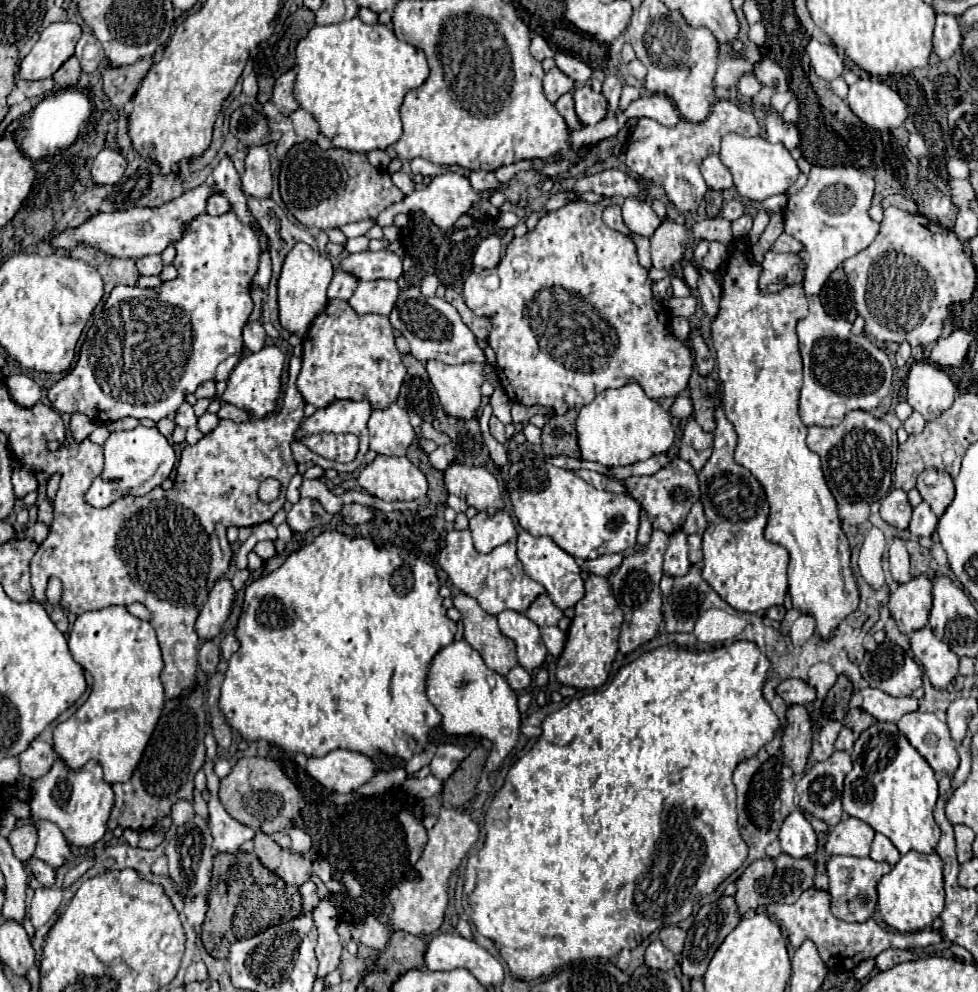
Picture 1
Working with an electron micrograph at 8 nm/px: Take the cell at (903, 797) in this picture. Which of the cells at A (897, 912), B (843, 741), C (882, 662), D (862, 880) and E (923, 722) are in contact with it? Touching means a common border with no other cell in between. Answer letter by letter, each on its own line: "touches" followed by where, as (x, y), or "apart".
A: touches (918, 851)
B: touches (853, 745)
C: apart
D: apart
E: touches (916, 749)

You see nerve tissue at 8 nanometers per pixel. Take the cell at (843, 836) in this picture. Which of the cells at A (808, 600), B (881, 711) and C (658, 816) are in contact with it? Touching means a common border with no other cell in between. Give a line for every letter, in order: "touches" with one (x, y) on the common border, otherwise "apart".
A: apart
B: apart
C: apart

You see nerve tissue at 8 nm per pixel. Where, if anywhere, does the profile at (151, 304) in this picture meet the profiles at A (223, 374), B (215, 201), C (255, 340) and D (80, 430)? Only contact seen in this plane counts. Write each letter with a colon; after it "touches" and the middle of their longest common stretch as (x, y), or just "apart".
A: touches (223, 360)
B: touches (218, 214)
C: touches (242, 336)
D: touches (87, 416)

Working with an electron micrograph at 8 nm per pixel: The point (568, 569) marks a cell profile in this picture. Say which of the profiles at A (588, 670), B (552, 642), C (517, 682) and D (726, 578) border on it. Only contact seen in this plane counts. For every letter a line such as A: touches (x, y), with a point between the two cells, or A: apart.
A: touches (583, 593)
B: apart
C: apart
D: apart

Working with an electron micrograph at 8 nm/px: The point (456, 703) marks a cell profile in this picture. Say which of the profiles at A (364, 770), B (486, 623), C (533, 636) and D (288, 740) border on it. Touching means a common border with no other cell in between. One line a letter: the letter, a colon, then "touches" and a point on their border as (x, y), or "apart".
A: apart
B: touches (483, 658)
C: apart
D: touches (425, 682)

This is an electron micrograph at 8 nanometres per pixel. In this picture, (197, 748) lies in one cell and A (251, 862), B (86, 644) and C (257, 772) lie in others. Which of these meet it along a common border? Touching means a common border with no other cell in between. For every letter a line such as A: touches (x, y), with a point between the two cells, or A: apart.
A: apart
B: touches (144, 748)
C: apart

